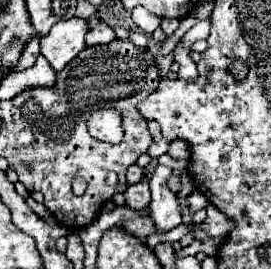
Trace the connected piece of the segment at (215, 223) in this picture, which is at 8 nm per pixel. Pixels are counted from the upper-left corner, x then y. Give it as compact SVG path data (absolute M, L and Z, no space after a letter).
M209 205L207 207L207 219L203 225L197 225L197 229L207 231L211 237L223 239L233 229L233 221L225 213L221 213L215 205Z

